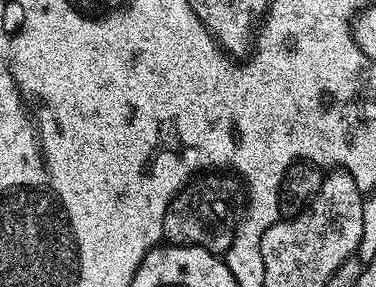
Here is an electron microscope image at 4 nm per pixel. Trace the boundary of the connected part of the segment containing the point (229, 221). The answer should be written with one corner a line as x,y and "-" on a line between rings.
208,175
189,181
168,205
164,216
163,240
169,245
202,247
217,255
227,253
238,224
236,185
238,189
237,178
232,175

